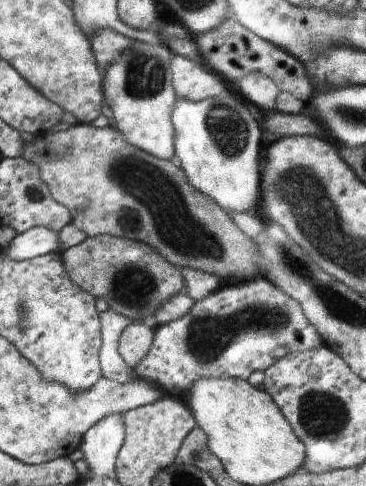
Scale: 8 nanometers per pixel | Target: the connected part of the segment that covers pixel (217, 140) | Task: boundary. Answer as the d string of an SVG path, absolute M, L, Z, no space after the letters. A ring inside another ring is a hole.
M177 97L170 117L174 127L174 158L190 185L227 213L262 215L260 194L260 125L236 97L188 101Z

